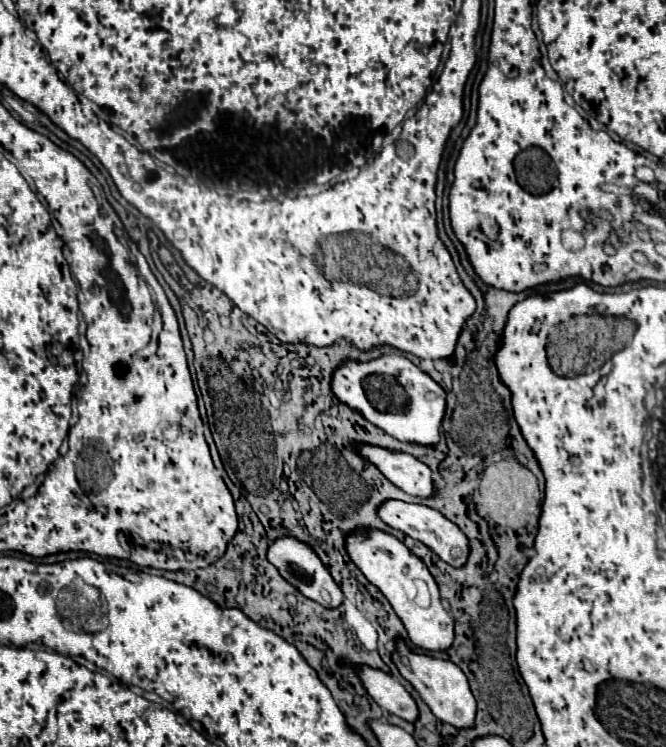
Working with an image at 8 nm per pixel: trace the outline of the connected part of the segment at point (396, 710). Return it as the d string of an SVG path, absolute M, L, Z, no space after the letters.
M354 665L354 669L358 669L358 677L362 677L366 691L384 711L398 715L406 721L418 719L418 707L414 699L392 675L388 675L386 671L374 669L370 665Z

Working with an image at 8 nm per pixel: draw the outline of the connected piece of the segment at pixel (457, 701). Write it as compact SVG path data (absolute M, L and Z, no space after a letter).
M396 641L398 649L392 653L392 661L398 667L400 675L410 681L410 685L418 691L418 695L426 701L426 705L432 709L432 713L454 727L472 727L474 725L474 715L476 715L476 699L468 687L466 675L458 665L454 665L448 659L438 659L430 657L424 653L414 653L410 641Z

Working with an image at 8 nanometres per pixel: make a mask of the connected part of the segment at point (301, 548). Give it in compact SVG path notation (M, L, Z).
M278 537L268 545L268 553L266 553L268 561L278 569L278 573L292 585L296 587L304 597L324 605L324 607L338 607L342 603L342 591L338 589L338 585L334 583L334 579L330 577L328 569L322 565L320 557L314 553L314 549L310 549L310 545L306 545L304 541L296 539L296 537Z

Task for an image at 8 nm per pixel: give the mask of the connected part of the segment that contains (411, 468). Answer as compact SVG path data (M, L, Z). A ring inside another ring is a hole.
M358 443L356 451L402 491L422 499L432 495L432 471L416 457L370 443Z

